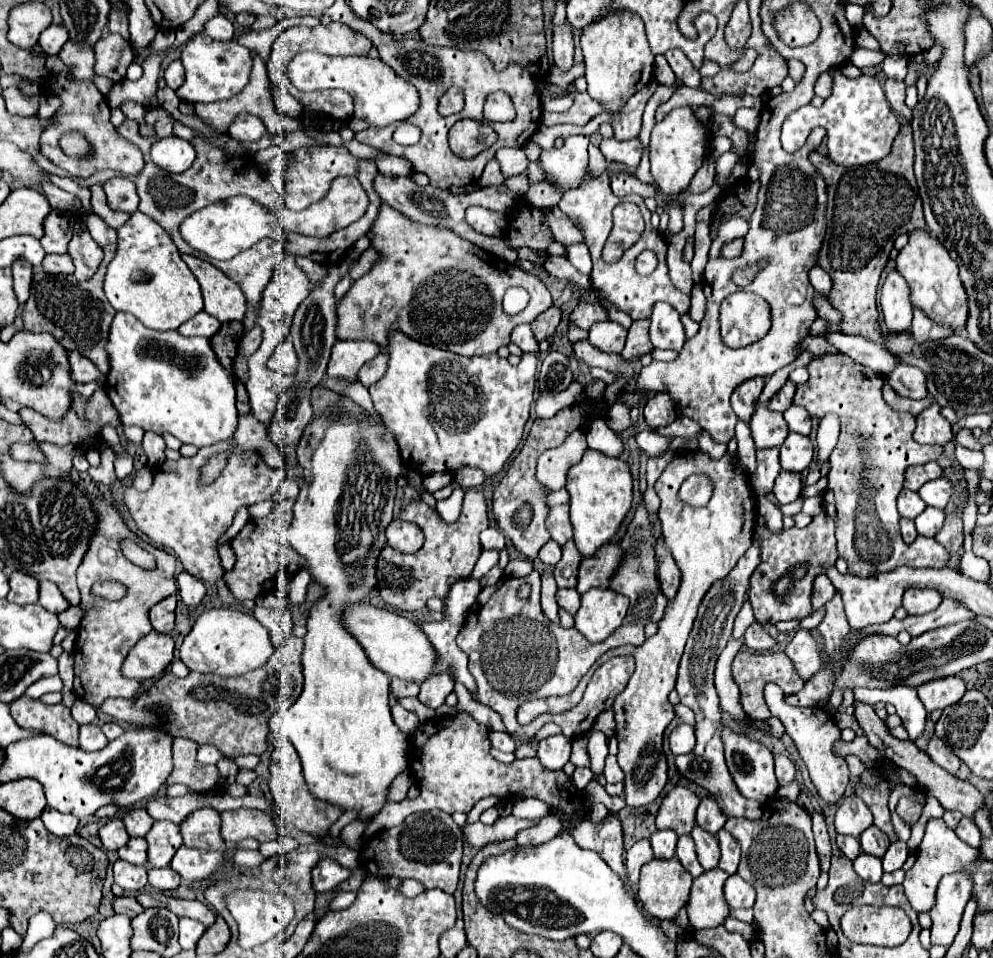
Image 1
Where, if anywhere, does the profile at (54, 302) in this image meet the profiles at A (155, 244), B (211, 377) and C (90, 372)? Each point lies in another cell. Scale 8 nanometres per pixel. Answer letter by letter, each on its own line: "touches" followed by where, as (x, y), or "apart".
A: touches (104, 278)
B: touches (107, 341)
C: touches (83, 355)

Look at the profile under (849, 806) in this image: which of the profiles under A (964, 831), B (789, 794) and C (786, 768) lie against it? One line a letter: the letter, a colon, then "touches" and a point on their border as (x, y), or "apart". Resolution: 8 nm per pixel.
A: apart
B: apart
C: apart

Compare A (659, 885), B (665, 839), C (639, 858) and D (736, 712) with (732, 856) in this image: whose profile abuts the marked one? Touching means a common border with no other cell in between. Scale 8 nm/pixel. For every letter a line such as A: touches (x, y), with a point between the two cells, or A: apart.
A: apart
B: apart
C: apart
D: apart

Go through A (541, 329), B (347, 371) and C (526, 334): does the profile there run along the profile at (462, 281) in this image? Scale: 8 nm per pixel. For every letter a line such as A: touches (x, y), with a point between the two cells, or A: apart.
A: touches (540, 312)
B: touches (363, 338)
C: touches (514, 328)

